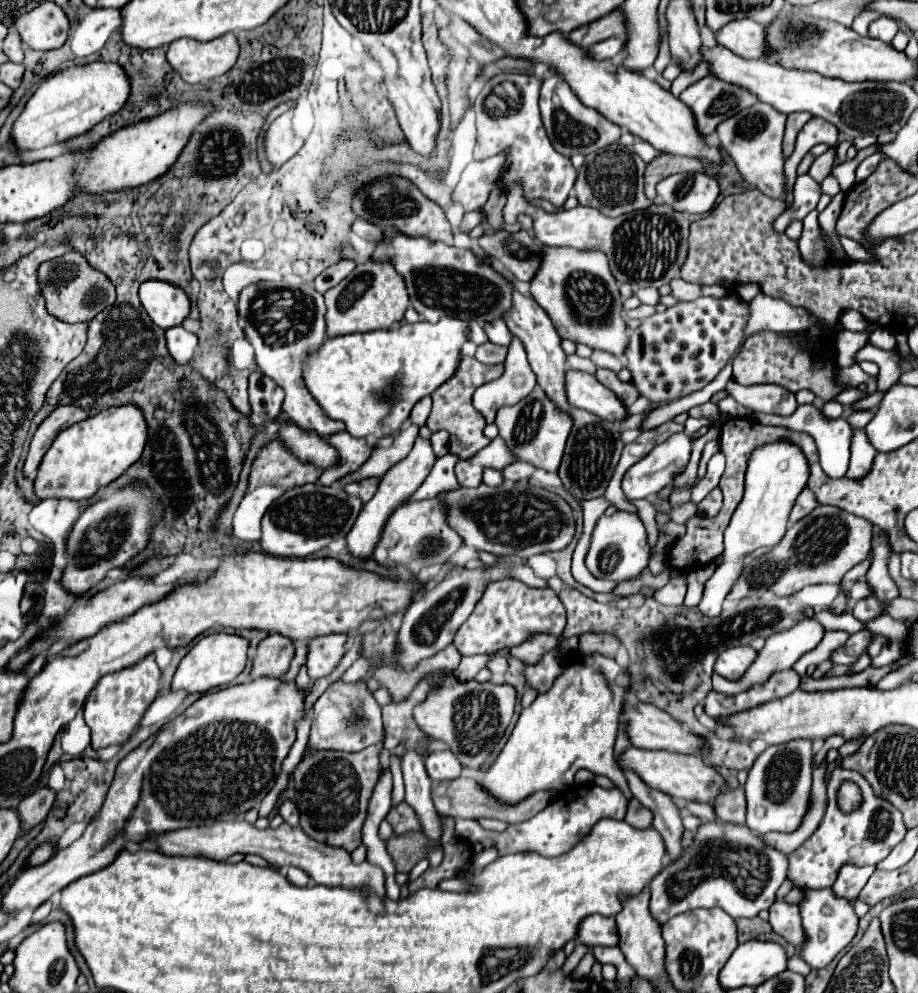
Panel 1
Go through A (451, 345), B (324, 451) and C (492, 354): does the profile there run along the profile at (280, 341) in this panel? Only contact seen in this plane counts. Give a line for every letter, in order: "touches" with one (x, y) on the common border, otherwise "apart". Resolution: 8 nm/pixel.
A: touches (311, 393)
B: touches (306, 430)
C: apart

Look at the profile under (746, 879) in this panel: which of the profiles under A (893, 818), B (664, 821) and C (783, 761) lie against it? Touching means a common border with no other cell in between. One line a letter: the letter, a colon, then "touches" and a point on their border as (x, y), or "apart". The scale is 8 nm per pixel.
A: touches (787, 867)
B: touches (678, 857)
C: touches (752, 829)

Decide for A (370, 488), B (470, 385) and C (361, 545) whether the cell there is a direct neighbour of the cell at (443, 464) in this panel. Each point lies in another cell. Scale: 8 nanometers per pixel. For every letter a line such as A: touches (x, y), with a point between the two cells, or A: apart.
A: apart
B: touches (454, 455)
C: touches (423, 480)

